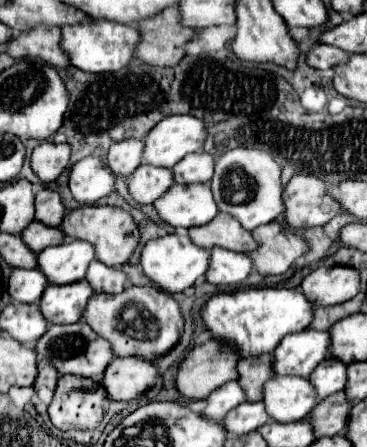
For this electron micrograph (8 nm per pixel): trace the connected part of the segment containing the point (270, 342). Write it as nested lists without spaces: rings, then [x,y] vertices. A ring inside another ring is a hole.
[[[248,288],[236,294],[216,294],[202,308],[206,328],[214,338],[234,342],[244,356],[274,352],[286,334],[302,332],[312,324],[314,306],[300,288]]]

